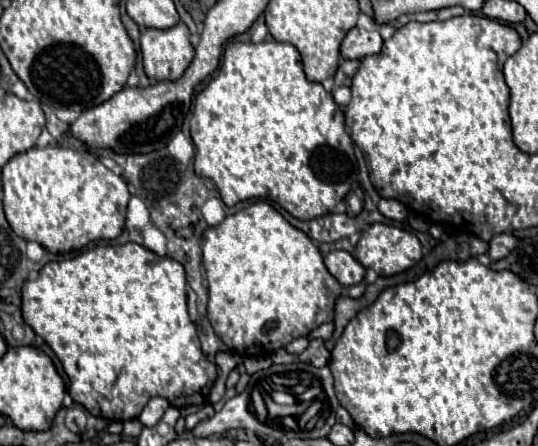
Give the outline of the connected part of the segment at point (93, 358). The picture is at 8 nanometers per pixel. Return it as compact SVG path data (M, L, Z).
M141 244L95 246L65 262L49 262L37 280L23 286L23 320L39 334L63 364L69 376L71 398L93 416L107 420L137 418L149 398L163 396L175 408L207 402L217 378L217 366L201 352L197 328L187 312L187 280L183 266L157 256Z

